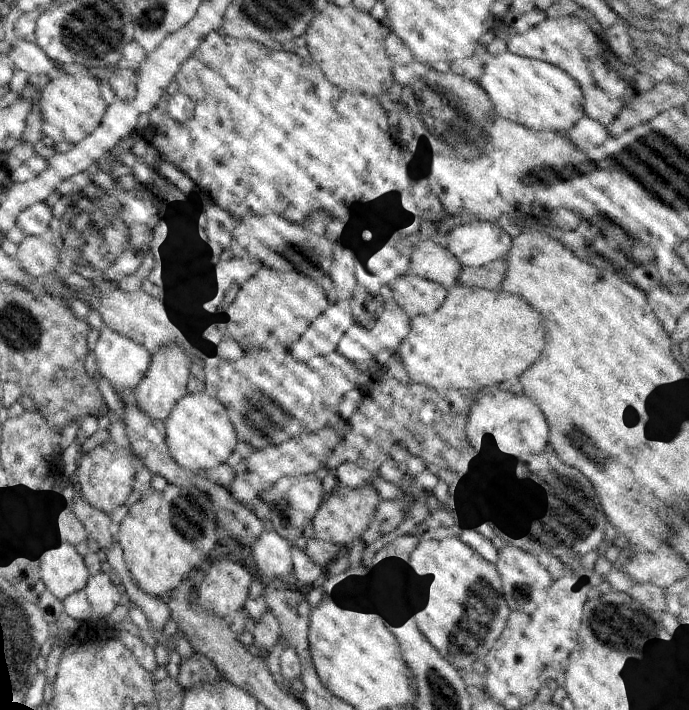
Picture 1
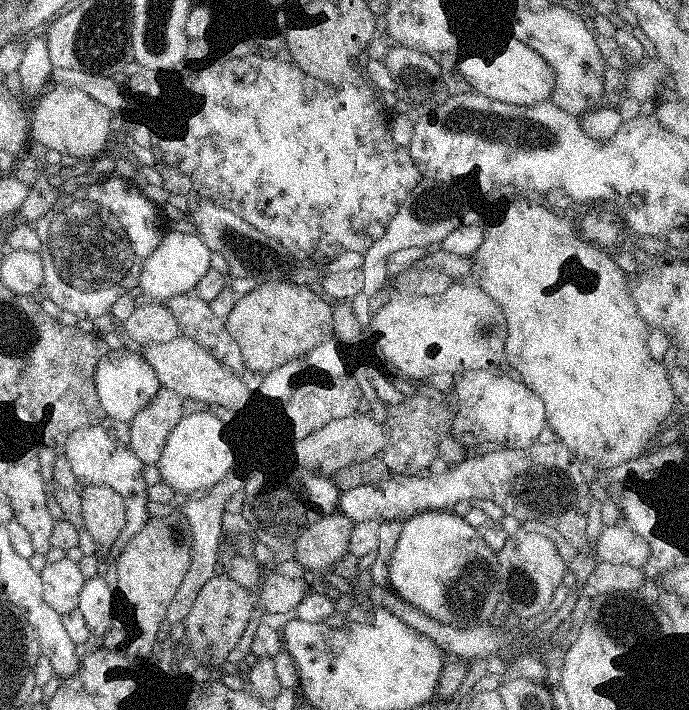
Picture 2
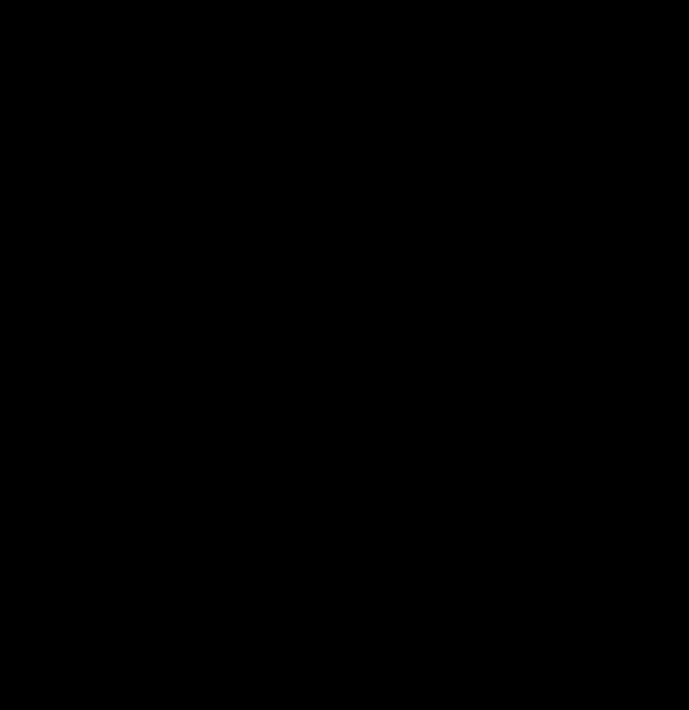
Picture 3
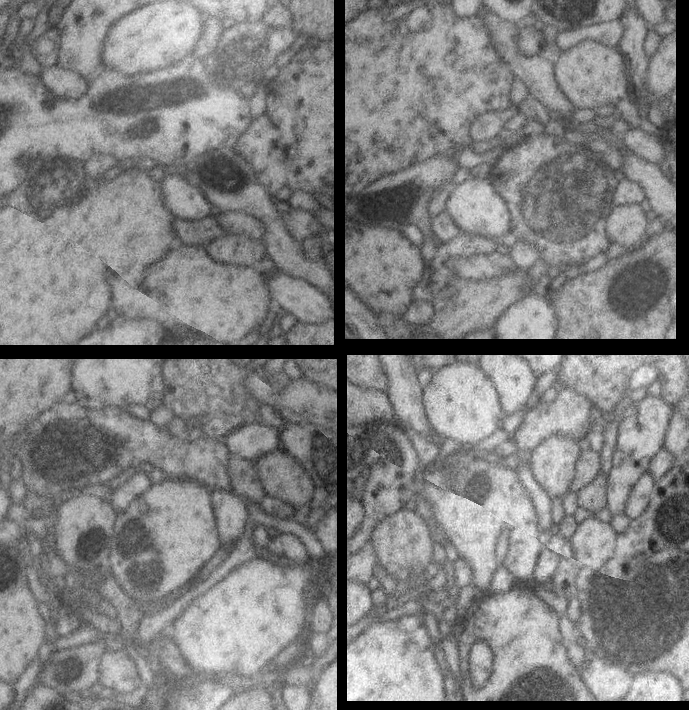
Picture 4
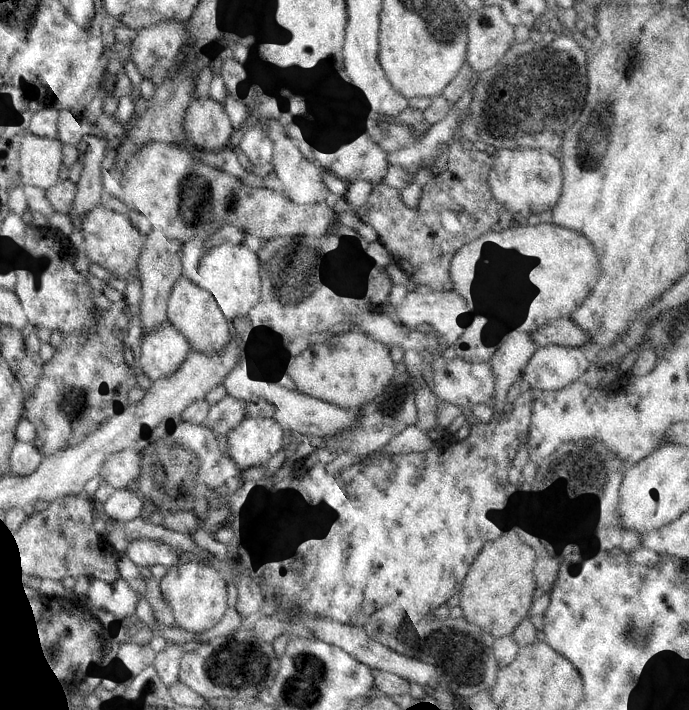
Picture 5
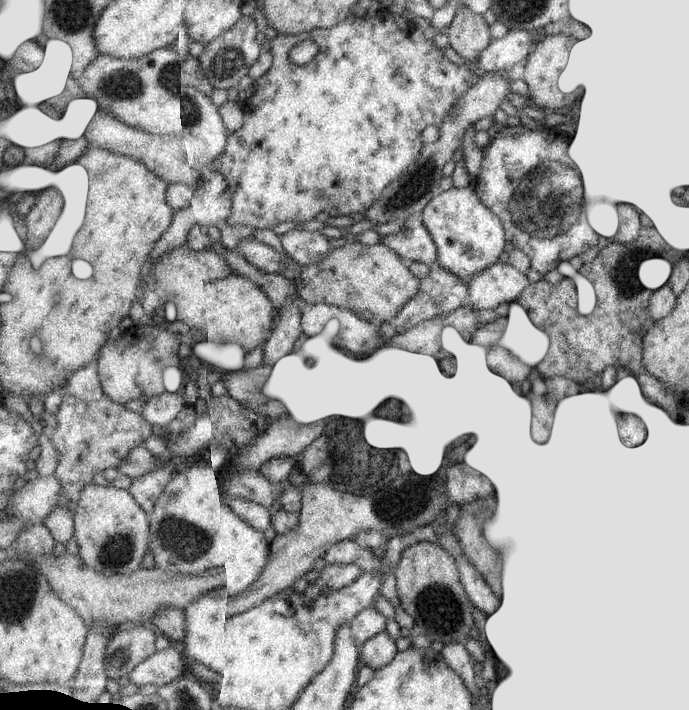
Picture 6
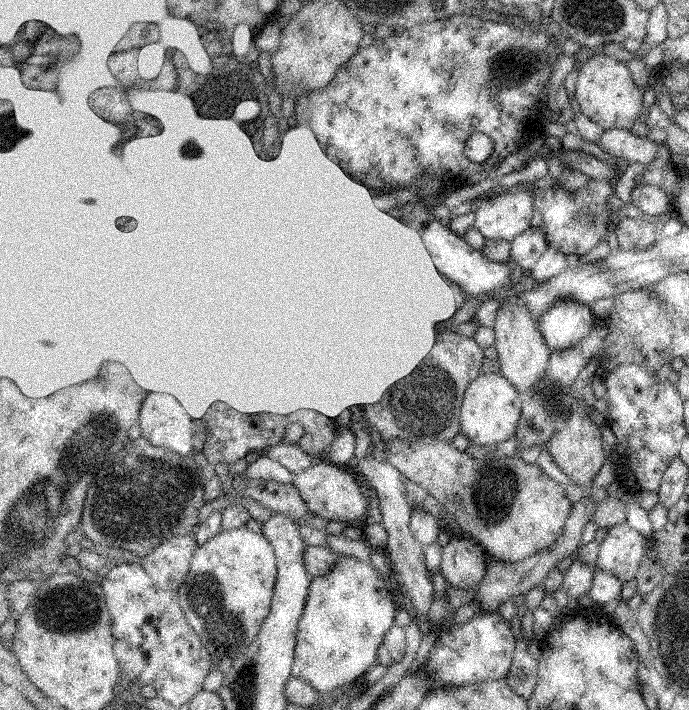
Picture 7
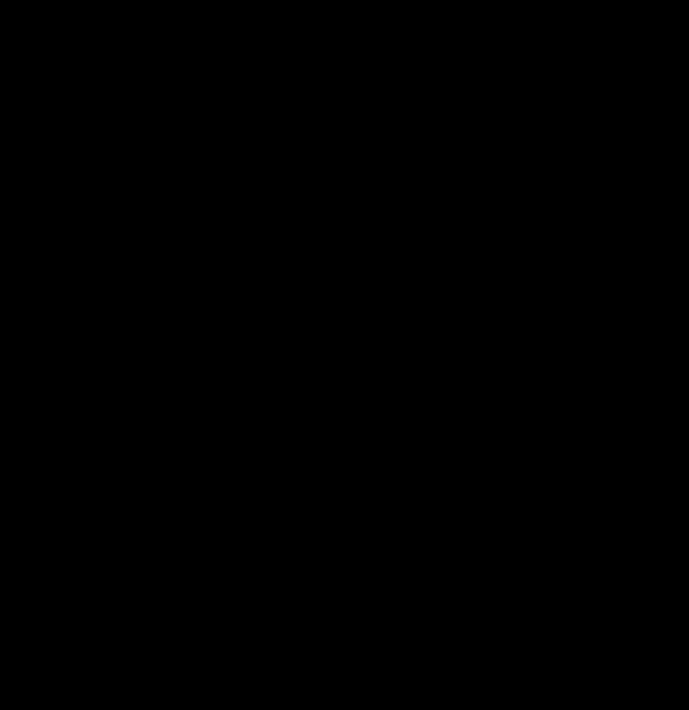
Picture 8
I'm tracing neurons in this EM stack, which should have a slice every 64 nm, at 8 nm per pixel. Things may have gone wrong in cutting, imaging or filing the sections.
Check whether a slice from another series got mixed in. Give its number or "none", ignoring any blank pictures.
none

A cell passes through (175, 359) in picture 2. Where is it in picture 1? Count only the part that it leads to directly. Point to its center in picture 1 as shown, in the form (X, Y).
(145, 320)

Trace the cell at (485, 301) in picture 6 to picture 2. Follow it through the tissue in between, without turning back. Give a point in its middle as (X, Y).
(152, 324)

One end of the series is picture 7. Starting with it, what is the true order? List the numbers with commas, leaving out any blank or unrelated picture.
7, 5, 1, 4, 2, 6

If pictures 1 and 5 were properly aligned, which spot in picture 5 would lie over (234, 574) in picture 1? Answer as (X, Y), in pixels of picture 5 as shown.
(218, 131)

